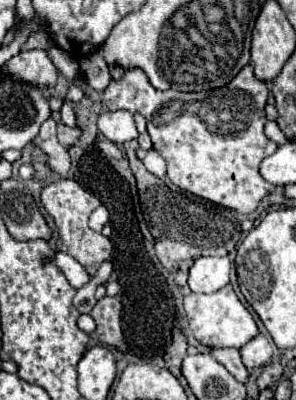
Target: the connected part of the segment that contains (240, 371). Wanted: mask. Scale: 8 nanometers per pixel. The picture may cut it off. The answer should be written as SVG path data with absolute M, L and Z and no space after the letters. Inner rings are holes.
M224 347L224 349L208 349L208 355L212 355L216 361L220 361L240 383L248 381L248 371L240 361L240 351L232 349L232 347Z

